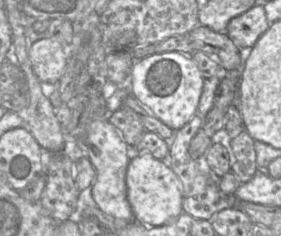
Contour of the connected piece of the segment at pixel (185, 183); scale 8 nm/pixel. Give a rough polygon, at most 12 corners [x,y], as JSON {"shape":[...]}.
{"shape":[[196,114],[174,132],[168,165],[185,213],[210,220],[236,206],[205,159],[189,154],[203,124]]}

